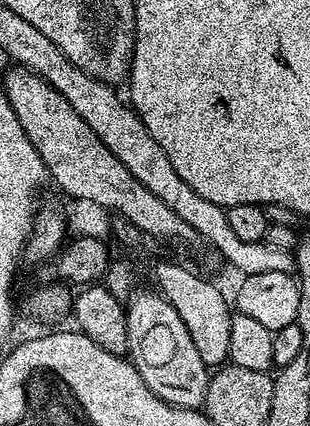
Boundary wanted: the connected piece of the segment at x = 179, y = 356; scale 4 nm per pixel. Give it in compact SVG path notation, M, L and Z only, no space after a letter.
M140 287L134 291L126 301L126 324L128 325L127 356L141 375L141 379L161 400L170 406L188 408L195 410L205 404L207 385L209 383L210 371L206 363L196 350L184 321L170 302L154 289L148 291Z

